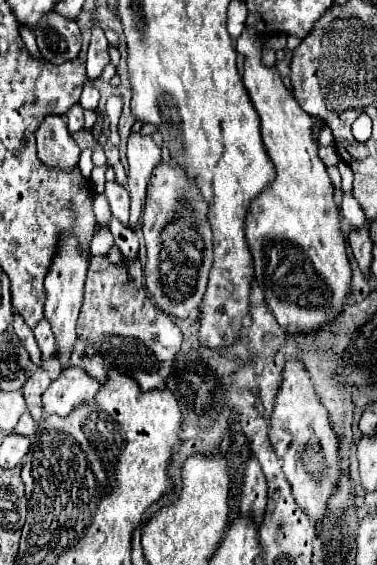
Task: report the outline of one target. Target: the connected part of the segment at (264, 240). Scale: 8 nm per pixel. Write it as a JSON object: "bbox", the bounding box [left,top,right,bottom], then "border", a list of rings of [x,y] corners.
{"bbox":[235,27,351,333],"border":[[[245,27],[235,41],[235,49],[245,57],[243,83],[247,87],[253,107],[259,113],[263,143],[277,171],[277,177],[271,181],[271,185],[267,185],[267,189],[259,193],[259,197],[253,199],[245,215],[245,237],[255,263],[255,279],[263,287],[265,301],[273,311],[277,323],[281,327],[295,325],[303,333],[337,317],[343,309],[343,301],[347,299],[351,285],[351,267],[345,253],[345,237],[339,225],[339,207],[333,199],[335,189],[323,161],[317,155],[317,143],[311,133],[313,119],[293,99],[293,93],[281,81],[277,69],[265,67],[261,61],[261,35],[255,29]]]}

